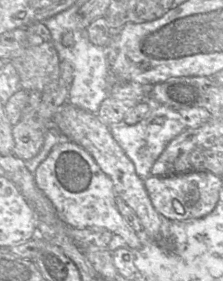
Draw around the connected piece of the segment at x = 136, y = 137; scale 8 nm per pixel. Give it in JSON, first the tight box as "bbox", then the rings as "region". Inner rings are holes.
{"bbox":[109,105,186,180],"region":[[[155,105],[147,118],[135,125],[122,123],[109,127],[113,138],[134,163],[136,173],[143,180],[151,176],[154,163],[170,141],[186,129],[178,111],[166,105]]]}

